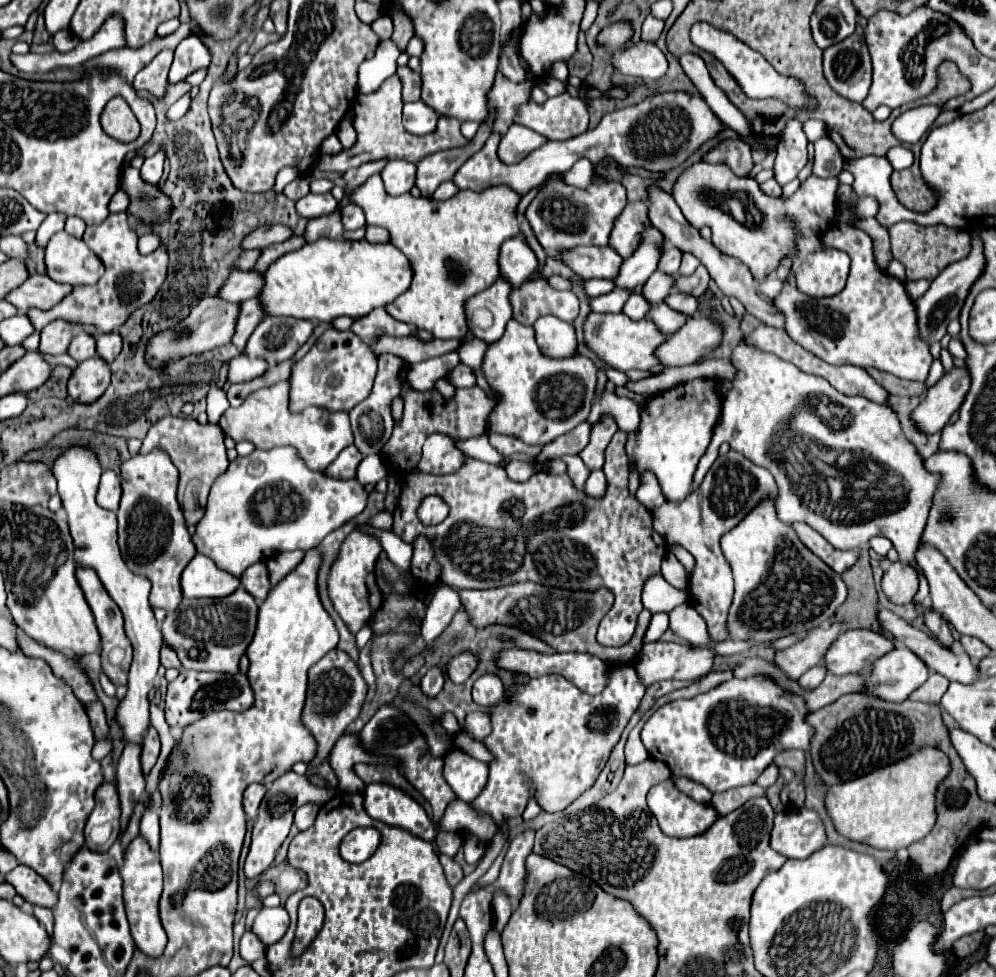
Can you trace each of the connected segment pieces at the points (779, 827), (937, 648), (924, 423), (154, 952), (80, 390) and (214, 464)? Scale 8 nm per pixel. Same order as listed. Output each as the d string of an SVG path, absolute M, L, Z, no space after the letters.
M799 808L775 814L771 848L787 858L807 858L825 844L825 828L813 810Z
M879 610L879 624L899 642L903 642L911 652L915 652L931 670L943 674L947 680L957 680L963 684L971 684L979 678L977 666L969 660L967 654L955 654L943 648L937 640L927 636L925 632L913 628L903 618L893 614L891 610Z
M953 368L933 388L927 390L925 398L911 412L911 420L921 434L935 434L947 422L949 416L961 406L969 390L969 374L965 368Z
M139 834L137 838L133 838L129 842L129 846L125 848L119 872L123 878L123 900L125 900L127 920L131 926L131 938L133 938L137 950L141 950L145 956L159 958L163 954L165 944L167 944L167 936L165 936L165 930L159 922L159 910L157 910L163 878L161 878L159 858L157 858L155 850L151 850L145 836Z
M101 358L85 360L69 378L69 398L77 400L79 404L91 404L103 396L103 392L109 386L109 378L111 372L107 362L103 362Z
M167 416L149 428L149 432L143 440L143 446L139 450L139 454L143 454L143 452L151 452L155 448L163 448L169 454L171 462L179 470L177 502L183 510L187 524L191 524L191 526L195 526L205 512L205 502L207 502L207 494L209 494L213 480L221 472L227 470L227 454L225 454L223 438L225 438L223 430L217 424L205 424L203 426L197 420Z

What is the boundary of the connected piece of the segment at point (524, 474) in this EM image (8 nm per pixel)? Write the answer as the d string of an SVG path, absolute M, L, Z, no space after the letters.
M513 460L505 466L505 470L509 472L509 478L513 480L527 480L531 474L535 474L537 470L541 470L539 466L535 464L529 464L529 462L521 462L521 460Z

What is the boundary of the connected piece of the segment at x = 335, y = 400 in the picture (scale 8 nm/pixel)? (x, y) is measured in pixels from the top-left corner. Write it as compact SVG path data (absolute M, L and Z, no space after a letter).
M329 328L321 334L321 338L315 342L315 346L293 366L291 370L291 400L289 400L289 408L291 412L301 412L307 406L319 406L319 408L327 408L331 412L343 410L349 412L355 404L363 402L371 388L373 388L373 380L377 374L377 356L371 350L369 344L365 344L355 332L351 330L335 330Z

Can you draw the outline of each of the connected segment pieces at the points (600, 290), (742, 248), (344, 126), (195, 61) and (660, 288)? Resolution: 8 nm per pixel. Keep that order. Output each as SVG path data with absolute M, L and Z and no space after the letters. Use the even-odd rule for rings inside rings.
M589 280L589 282L583 282L583 292L587 296L607 294L609 290L613 290L613 282L611 280Z
M697 162L685 168L673 184L673 198L691 226L711 226L711 242L721 252L741 260L755 278L765 278L777 270L789 244L795 242L797 254L791 270L795 272L797 288L813 298L823 298L839 294L849 272L849 256L845 252L821 248L821 234L833 226L837 186L837 178L809 176L791 198L771 198L759 190L751 176L735 176L727 164ZM789 220L795 220L797 226Z
M343 120L343 122L337 126L335 134L337 134L337 138L341 140L343 148L349 148L349 146L353 146L353 144L355 144L357 132L355 132L355 128L353 128L353 124L351 124L349 120Z
M191 34L179 42L179 48L175 48L175 58L168 73L168 80L171 80L171 84L181 82L195 70L207 68L209 60L209 50L203 46L201 38L197 34Z
M655 272L645 284L643 284L643 296L647 296L647 302L649 304L659 304L659 302L663 302L667 296L669 296L669 292L671 292L671 288L673 288L673 282L675 282L675 278L671 278L671 276L667 276L667 274L663 274L663 272Z

